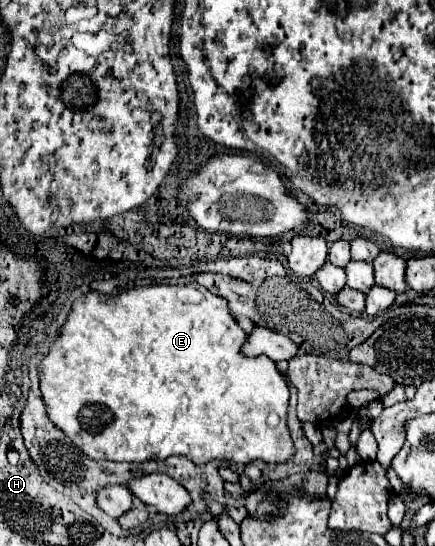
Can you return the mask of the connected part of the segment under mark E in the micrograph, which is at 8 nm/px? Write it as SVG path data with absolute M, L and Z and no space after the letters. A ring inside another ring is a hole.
M192 283L190 287L198 287L202 299L196 301L180 301L178 299L178 285L142 285L118 295L104 295L98 291L90 291L78 297L72 303L66 323L60 327L56 341L52 343L48 355L38 363L38 377L40 377L40 391L46 405L46 413L50 421L60 427L72 443L76 443L90 459L108 459L108 461L150 461L150 459L166 459L172 455L184 455L194 463L208 463L214 459L226 459L238 465L246 465L254 459L262 459L264 463L286 463L294 455L294 445L286 427L286 411L288 411L288 385L278 373L272 359L260 355L258 359L244 357L240 347L246 339L246 333L238 327L228 311L228 303L216 295L212 295L206 287ZM274 413L278 417L276 423L268 423L268 415Z

